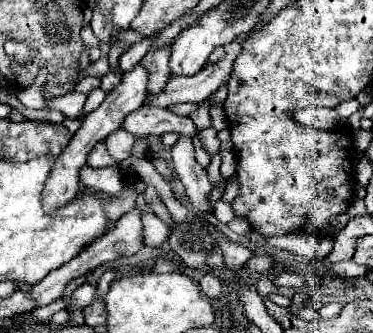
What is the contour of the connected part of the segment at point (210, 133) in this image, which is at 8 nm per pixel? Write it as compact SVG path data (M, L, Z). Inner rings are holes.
M205 128L197 136L199 136L201 144L203 144L203 150L207 150L209 154L217 154L219 152L219 138L217 138L217 130L215 128Z

